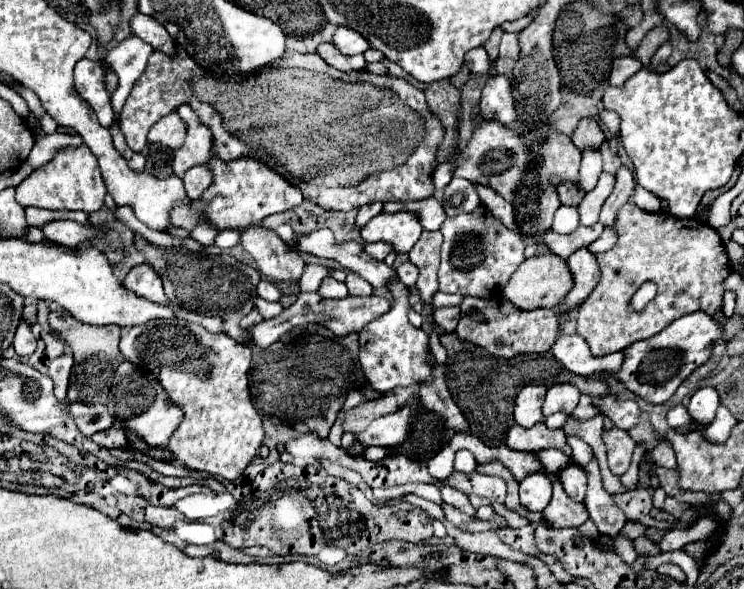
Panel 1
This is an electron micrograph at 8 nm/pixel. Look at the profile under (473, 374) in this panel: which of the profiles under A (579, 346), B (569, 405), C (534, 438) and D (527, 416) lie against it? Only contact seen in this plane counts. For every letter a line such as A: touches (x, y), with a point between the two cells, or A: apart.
A: touches (565, 366)
B: touches (567, 382)
C: touches (507, 433)
D: touches (517, 395)

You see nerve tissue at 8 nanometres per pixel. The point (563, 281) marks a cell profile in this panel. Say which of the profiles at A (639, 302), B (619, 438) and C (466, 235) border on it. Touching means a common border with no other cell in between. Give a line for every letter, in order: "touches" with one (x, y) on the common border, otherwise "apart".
A: apart
B: apart
C: touches (511, 275)

